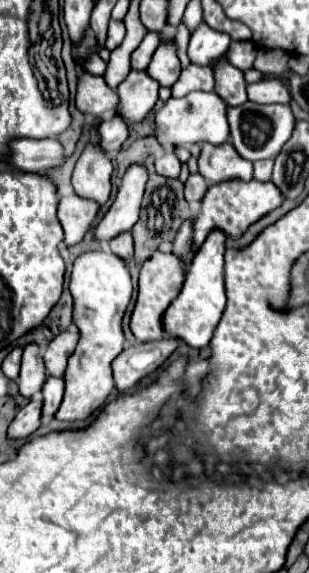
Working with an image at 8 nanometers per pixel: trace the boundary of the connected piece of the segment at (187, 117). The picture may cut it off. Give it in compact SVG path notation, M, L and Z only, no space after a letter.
M191 92L183 98L169 98L163 108L155 114L155 132L157 132L157 142L165 150L173 148L187 148L191 144L201 144L209 142L213 146L223 144L229 140L229 124L225 116L227 104L217 98L215 92Z

